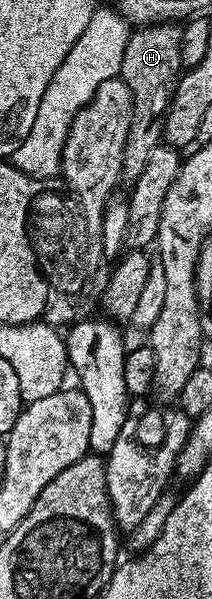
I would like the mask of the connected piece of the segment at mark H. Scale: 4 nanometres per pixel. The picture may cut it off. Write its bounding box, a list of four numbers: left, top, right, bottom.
[121,21,184,184]

